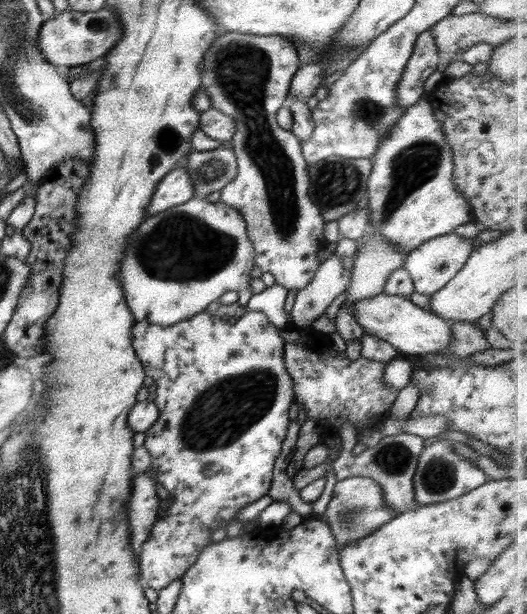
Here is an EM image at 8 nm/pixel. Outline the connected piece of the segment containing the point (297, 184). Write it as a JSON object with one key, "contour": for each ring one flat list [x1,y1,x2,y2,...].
{"contour":[[227,31,225,35,215,38,211,48,205,52,201,74,201,88,209,96,212,108,235,119,236,131,228,146,235,153,238,172,236,178,220,192,220,201,239,210,245,219,257,268,263,273,273,274,276,283,287,290,301,290,313,280,321,264,317,253,327,244,324,238,326,220,308,193,311,180,299,138,290,130,281,128,277,122,277,111,286,105,293,75,299,68,298,54,298,49,291,44,291,38]]}

